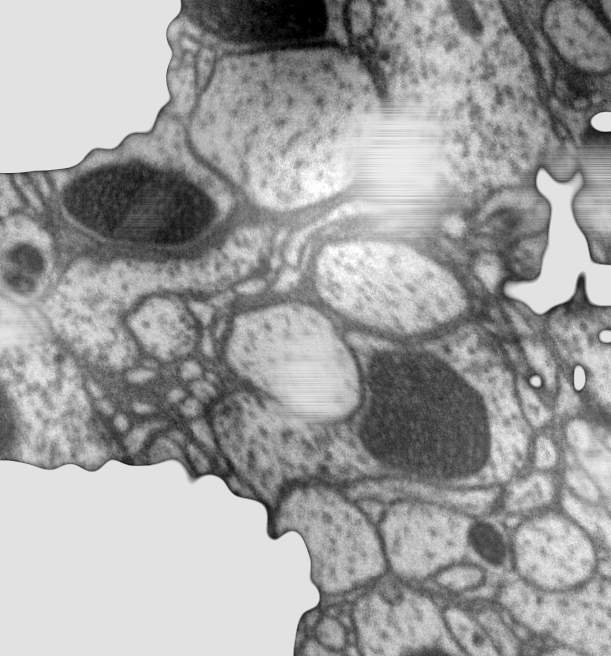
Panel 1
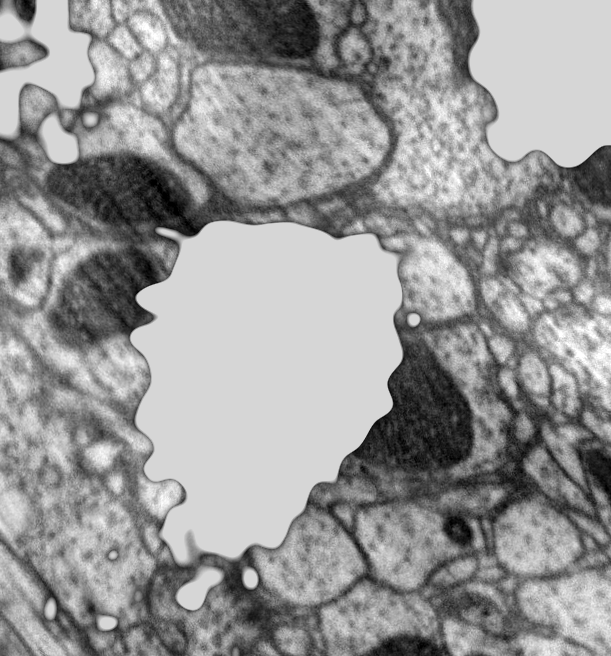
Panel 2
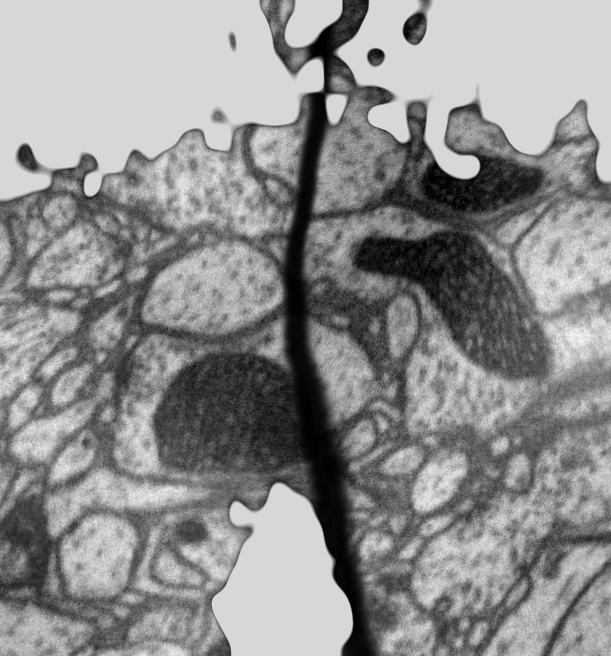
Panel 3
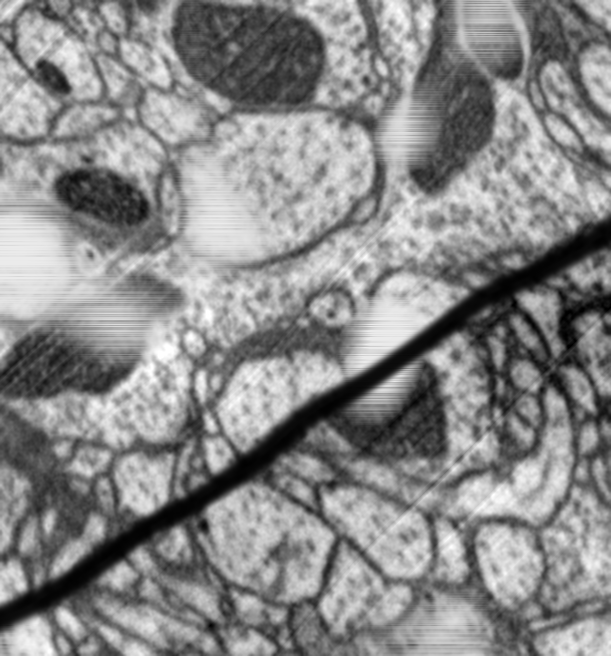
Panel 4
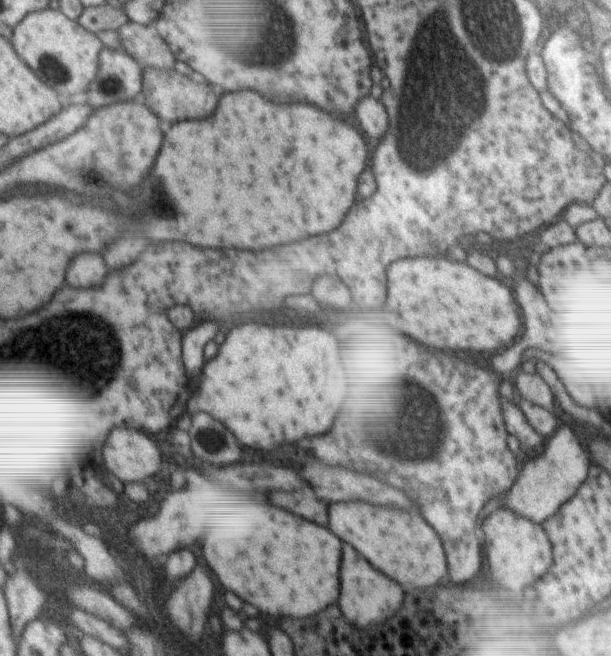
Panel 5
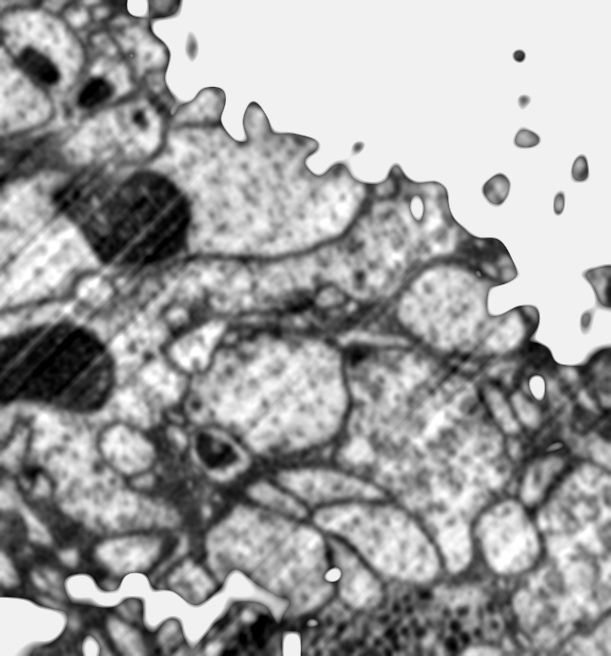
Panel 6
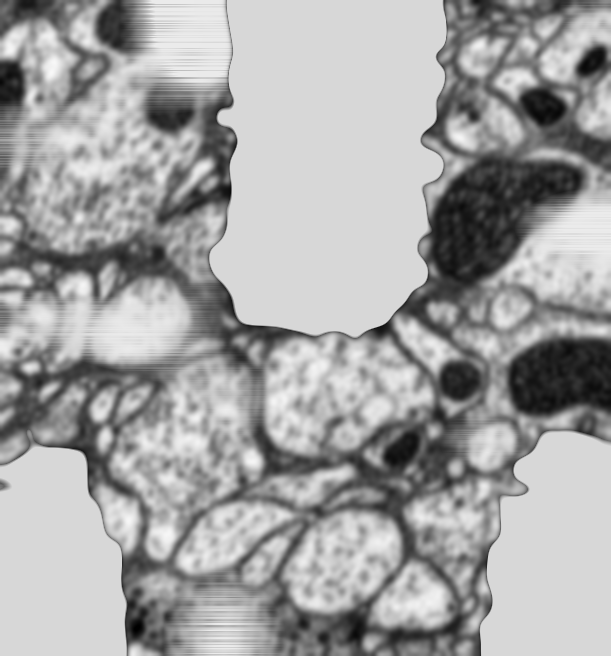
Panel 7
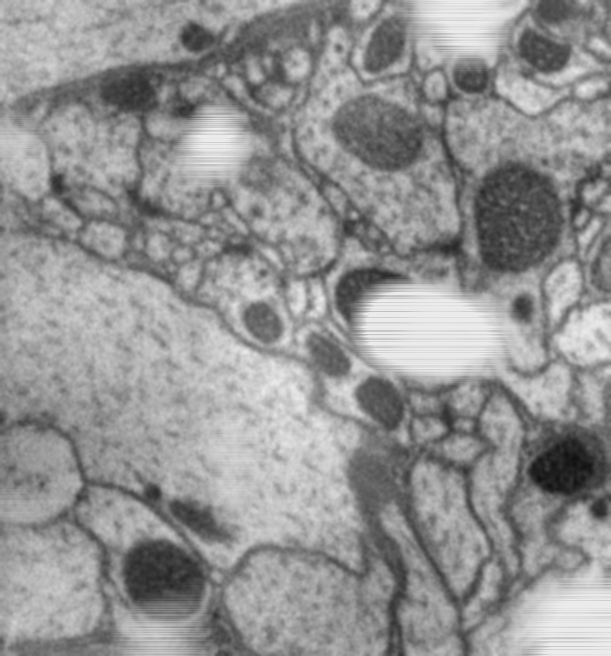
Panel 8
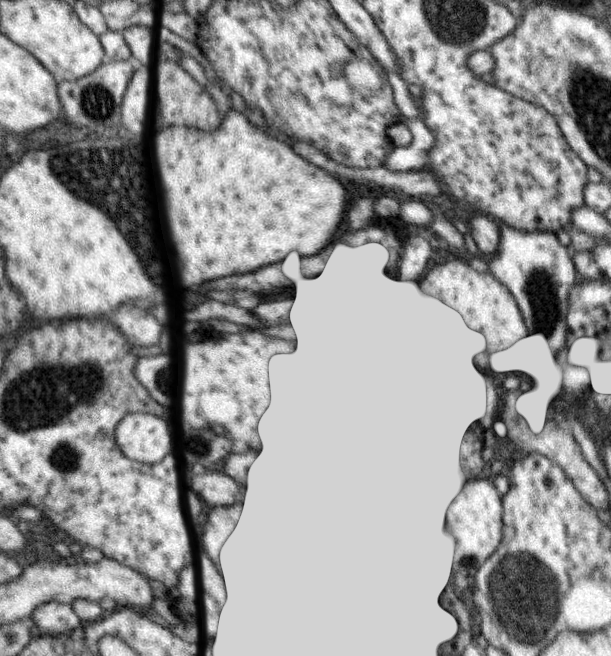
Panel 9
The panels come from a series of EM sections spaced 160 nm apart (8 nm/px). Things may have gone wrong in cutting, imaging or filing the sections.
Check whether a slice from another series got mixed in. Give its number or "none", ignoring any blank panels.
8

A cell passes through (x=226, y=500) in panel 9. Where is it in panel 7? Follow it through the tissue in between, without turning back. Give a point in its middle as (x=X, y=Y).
(x=360, y=495)

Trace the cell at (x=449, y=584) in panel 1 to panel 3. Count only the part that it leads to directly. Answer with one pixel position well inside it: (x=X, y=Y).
(x=167, y=570)

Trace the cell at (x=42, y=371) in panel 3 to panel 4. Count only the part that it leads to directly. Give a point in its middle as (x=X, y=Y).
(x=543, y=305)

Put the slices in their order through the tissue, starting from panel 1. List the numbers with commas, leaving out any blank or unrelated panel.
1, 2, 3, 4, 5, 6, 7, 9

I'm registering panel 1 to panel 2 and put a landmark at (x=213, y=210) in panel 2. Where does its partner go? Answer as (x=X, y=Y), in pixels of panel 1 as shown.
(x=206, y=222)

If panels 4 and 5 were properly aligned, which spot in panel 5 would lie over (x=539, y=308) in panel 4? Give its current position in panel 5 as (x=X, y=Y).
(x=544, y=328)

